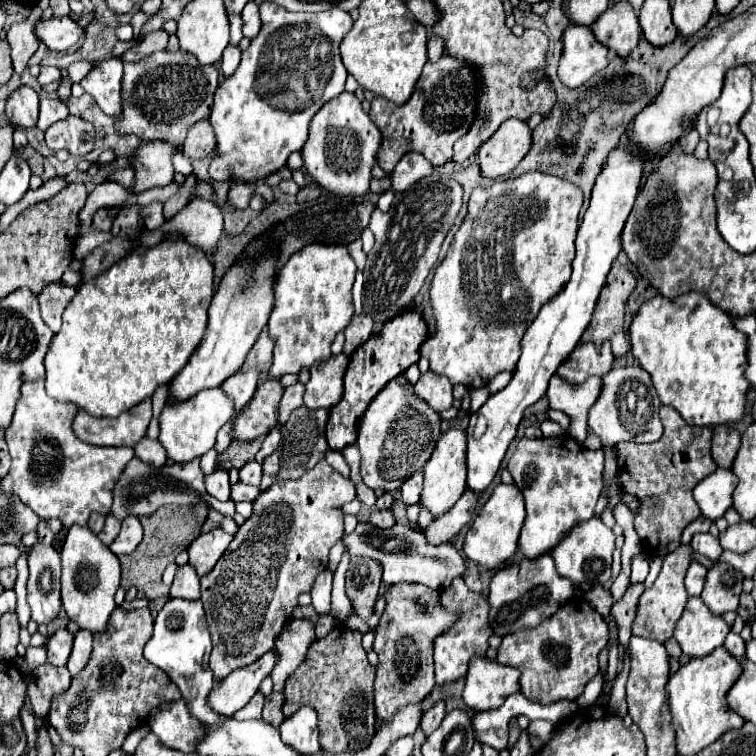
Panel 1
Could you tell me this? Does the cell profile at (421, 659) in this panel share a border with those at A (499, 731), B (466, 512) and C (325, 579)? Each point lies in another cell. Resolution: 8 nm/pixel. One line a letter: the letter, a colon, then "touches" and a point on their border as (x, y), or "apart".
A: apart
B: apart
C: apart

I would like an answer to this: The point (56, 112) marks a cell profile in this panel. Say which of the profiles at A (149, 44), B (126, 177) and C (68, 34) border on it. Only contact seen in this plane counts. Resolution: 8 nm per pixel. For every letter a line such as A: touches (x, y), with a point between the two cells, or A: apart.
A: apart
B: apart
C: apart

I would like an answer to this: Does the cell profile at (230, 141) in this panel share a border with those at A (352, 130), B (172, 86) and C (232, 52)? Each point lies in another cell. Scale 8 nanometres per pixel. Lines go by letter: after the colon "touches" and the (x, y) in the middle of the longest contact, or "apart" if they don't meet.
A: touches (316, 113)
B: touches (213, 96)
C: touches (235, 69)

